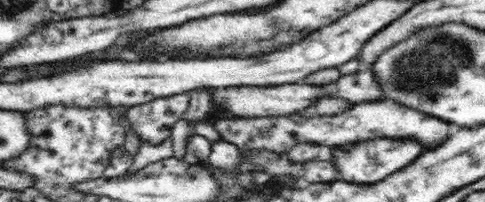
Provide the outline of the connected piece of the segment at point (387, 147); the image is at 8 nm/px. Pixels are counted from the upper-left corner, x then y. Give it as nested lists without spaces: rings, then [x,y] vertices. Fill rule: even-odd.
[[[374,138],[347,147],[332,148],[332,160],[338,168],[338,180],[356,184],[373,184],[401,170],[426,151],[424,144],[410,138]]]

